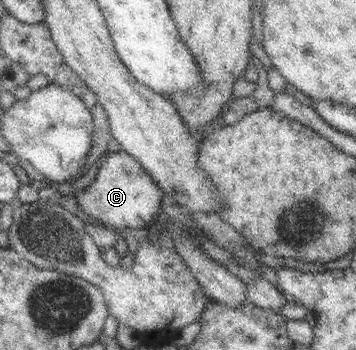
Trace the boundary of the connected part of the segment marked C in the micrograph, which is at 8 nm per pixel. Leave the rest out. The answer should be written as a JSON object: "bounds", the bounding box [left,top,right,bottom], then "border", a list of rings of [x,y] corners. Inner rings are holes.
{"bounds":[76,150,165,233],"border":[[[120,150],[106,155],[95,178],[85,190],[76,192],[76,204],[93,220],[99,220],[108,227],[130,228],[141,233],[161,212],[161,201],[165,194],[138,159],[127,152]]]}

